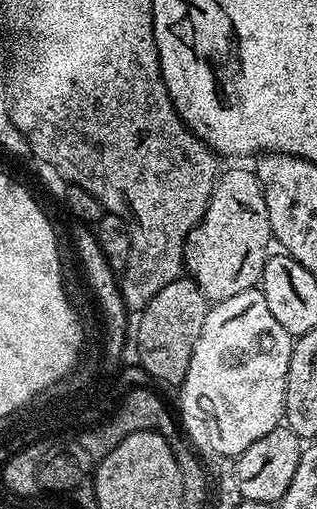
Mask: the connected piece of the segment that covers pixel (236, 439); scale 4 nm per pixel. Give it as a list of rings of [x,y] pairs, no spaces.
[[[256,288],[245,292],[237,292],[237,296],[229,296],[229,300],[221,300],[208,309],[205,324],[201,324],[201,336],[197,336],[197,344],[193,344],[193,356],[189,356],[189,372],[185,372],[185,380],[177,388],[180,414],[178,414],[178,417],[181,419],[182,429],[185,431],[186,437],[200,451],[212,450],[213,453],[224,454],[228,460],[231,460],[241,452],[245,452],[245,448],[249,448],[249,444],[261,440],[261,436],[266,436],[268,432],[273,432],[273,428],[280,426],[284,421],[285,380],[289,376],[289,356],[291,355],[292,341],[293,335],[285,332],[285,328],[281,328],[279,321],[273,317],[273,312],[269,312],[269,304],[265,304],[262,289]]]

